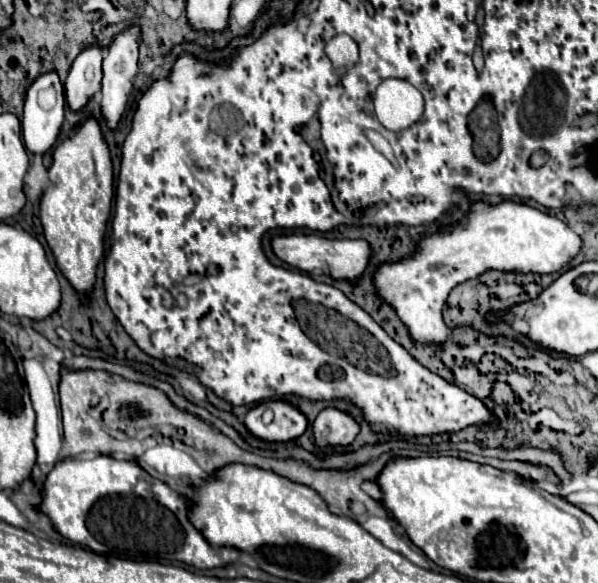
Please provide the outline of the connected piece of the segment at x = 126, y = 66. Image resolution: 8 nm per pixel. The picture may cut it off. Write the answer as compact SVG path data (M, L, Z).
M130 23L126 29L114 35L114 39L108 45L108 53L102 61L102 101L100 105L102 105L102 115L108 127L118 125L124 113L128 95L132 91L132 79L136 77L136 71L138 71L138 43L140 43L140 27L136 23Z

